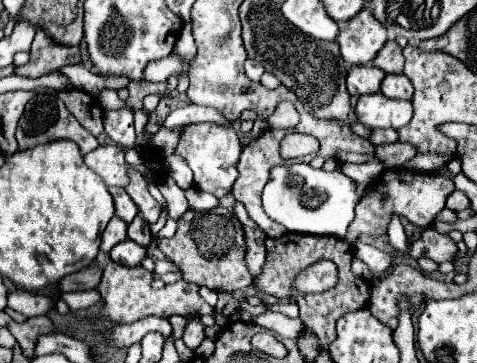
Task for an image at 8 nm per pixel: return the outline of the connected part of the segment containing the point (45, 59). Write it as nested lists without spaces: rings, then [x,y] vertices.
[[[37,28],[37,34],[31,46],[31,62],[25,64],[23,68],[19,66],[17,74],[39,78],[39,76],[57,72],[63,66],[79,64],[79,62],[81,62],[81,54],[77,46],[63,46],[55,42],[43,28]]]

